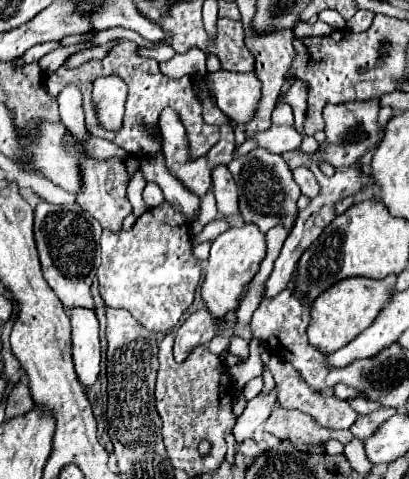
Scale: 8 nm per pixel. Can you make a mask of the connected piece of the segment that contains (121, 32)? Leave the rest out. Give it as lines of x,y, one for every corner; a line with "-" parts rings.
111,28
106,30
99,30
99,31
92,31
93,32
93,38
89,41
82,42
81,44
90,43
96,46
101,46
111,40
117,39
117,38
125,38
130,41
134,41
138,46
151,48
160,42
153,43
142,36
138,34
137,32
126,29
126,28

